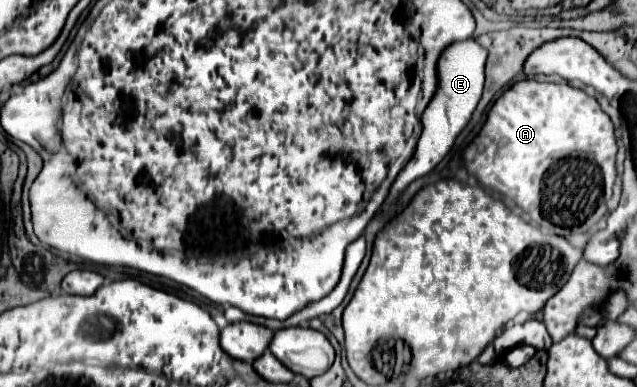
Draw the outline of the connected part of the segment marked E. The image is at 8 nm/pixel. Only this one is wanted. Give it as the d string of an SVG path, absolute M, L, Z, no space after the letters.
M474 38L462 40L462 42L452 42L438 60L438 88L434 98L430 100L430 104L426 106L424 114L422 114L422 134L416 146L416 152L412 156L412 160L404 166L404 170L398 174L396 182L390 188L390 196L386 198L384 206L390 206L400 192L416 178L426 176L452 148L456 136L462 132L462 128L468 124L472 112L476 110L476 104L482 96L482 86L484 86L484 62L486 62L488 52L474 42Z

